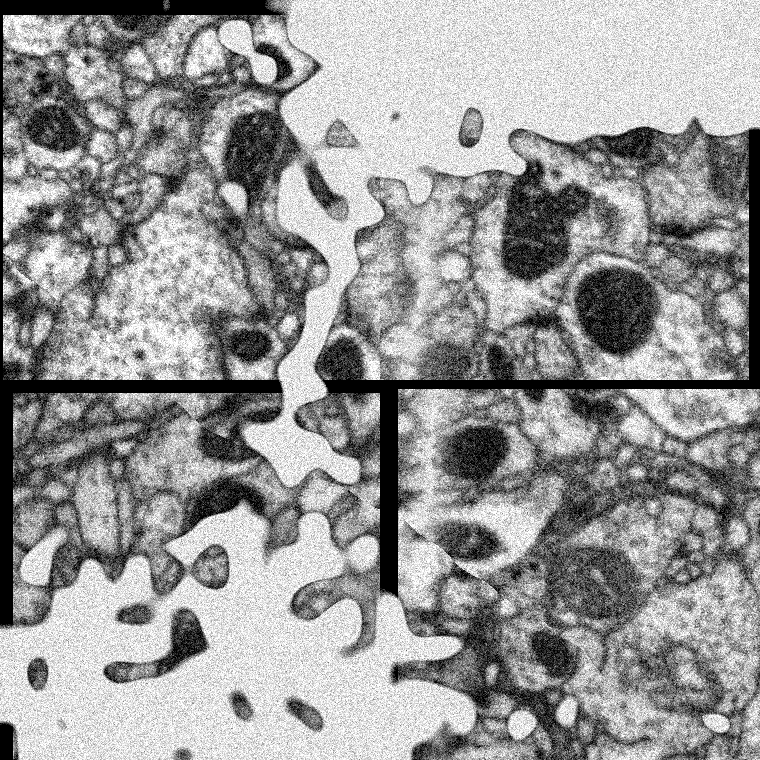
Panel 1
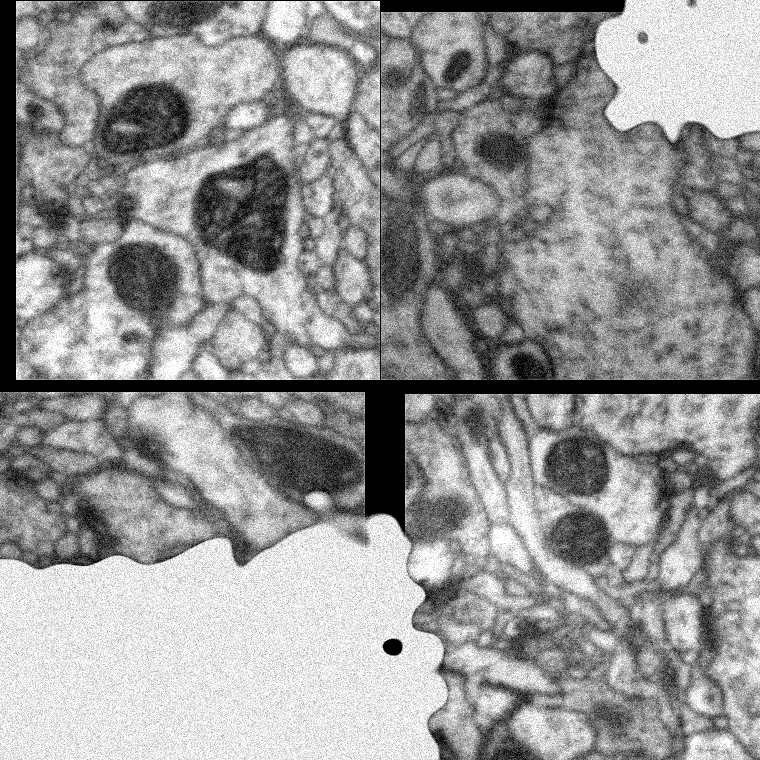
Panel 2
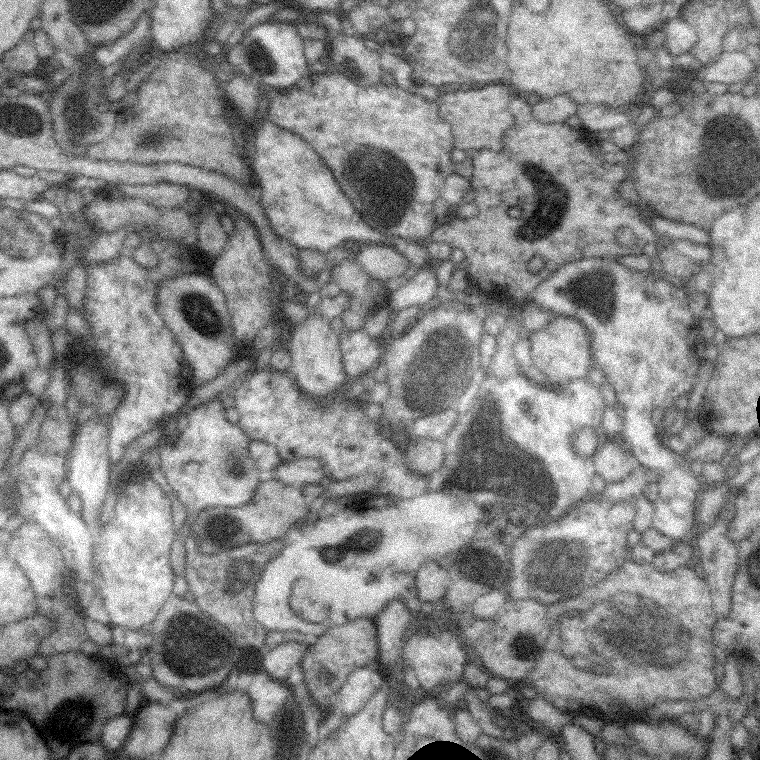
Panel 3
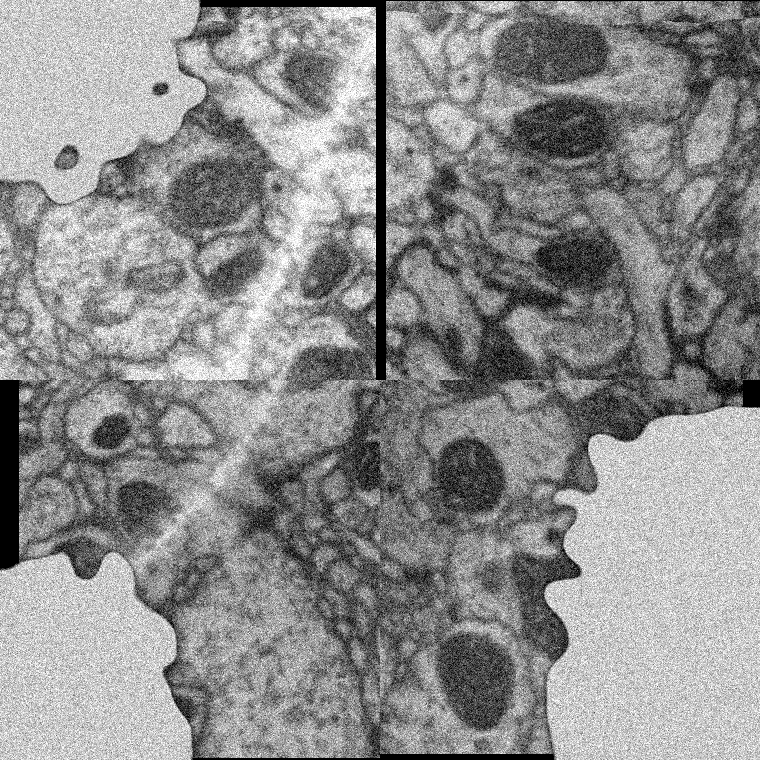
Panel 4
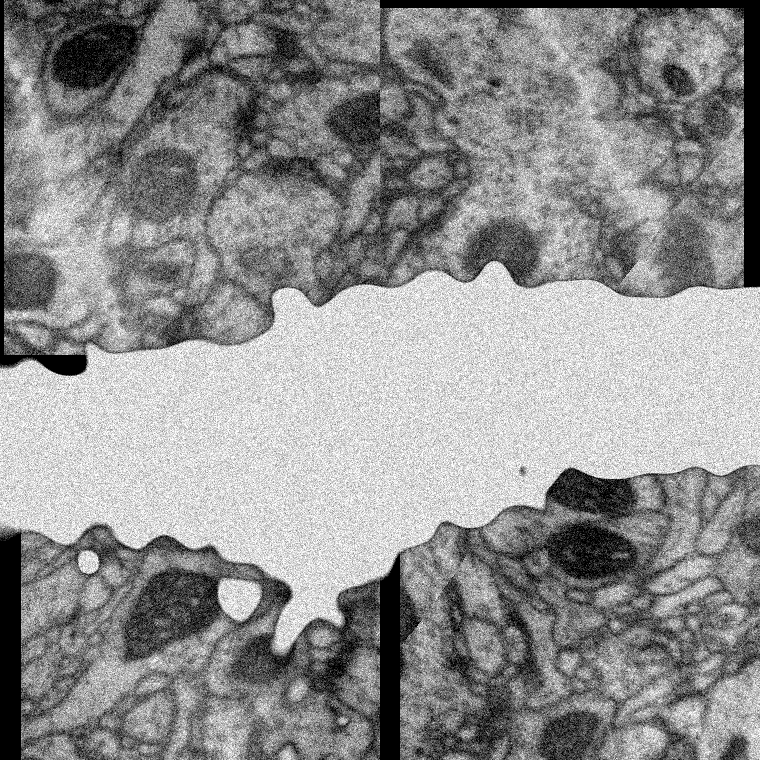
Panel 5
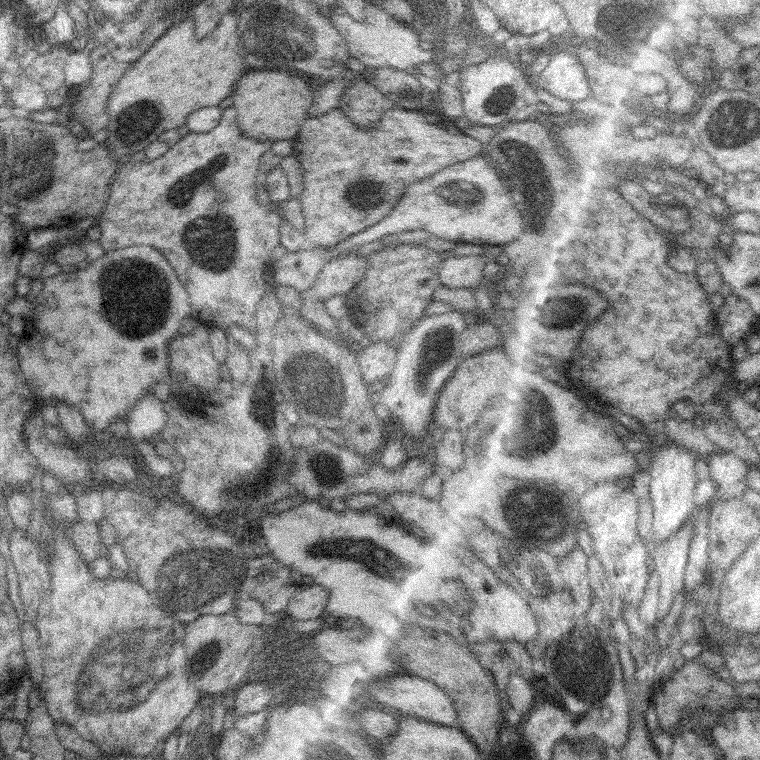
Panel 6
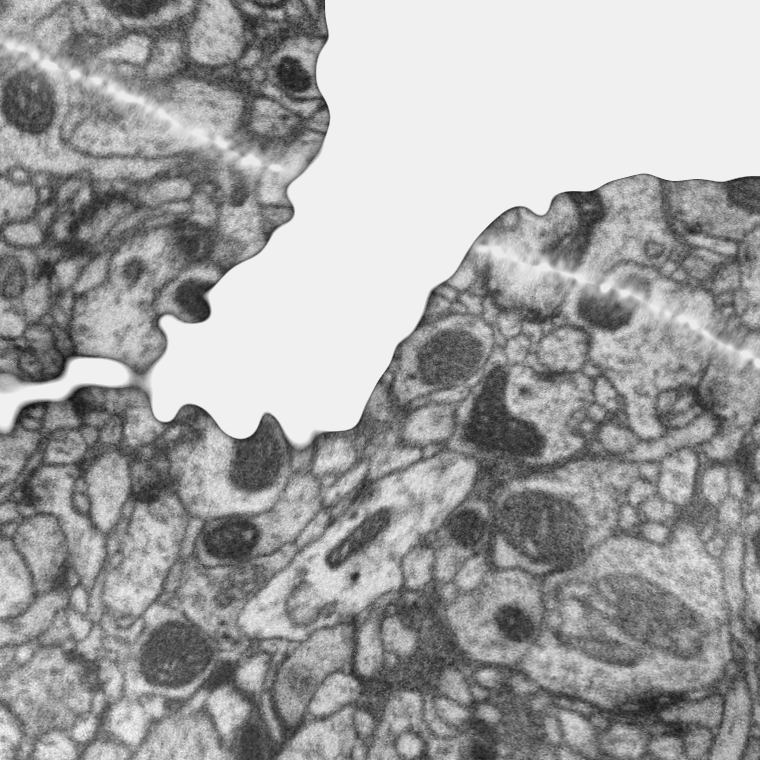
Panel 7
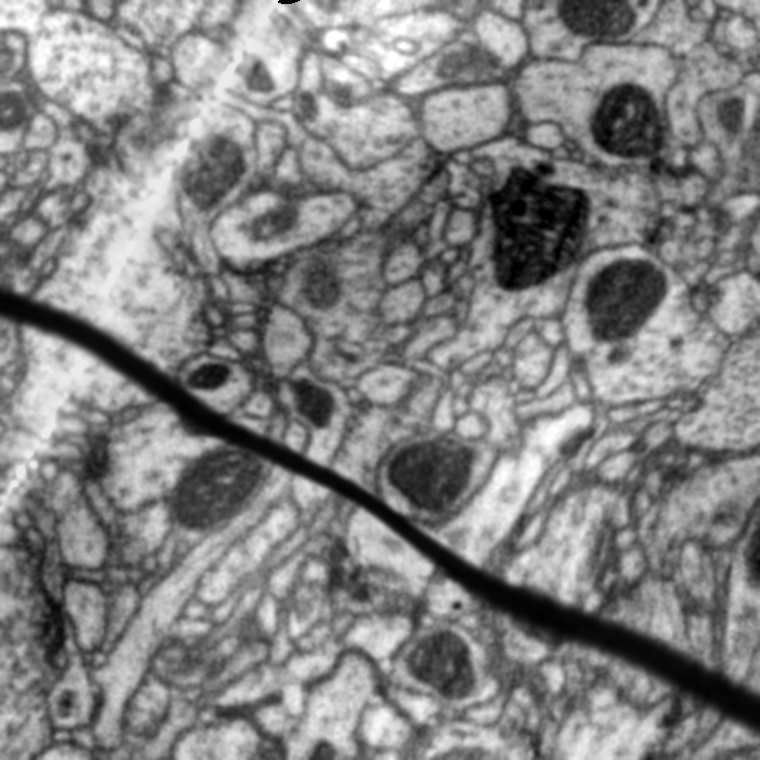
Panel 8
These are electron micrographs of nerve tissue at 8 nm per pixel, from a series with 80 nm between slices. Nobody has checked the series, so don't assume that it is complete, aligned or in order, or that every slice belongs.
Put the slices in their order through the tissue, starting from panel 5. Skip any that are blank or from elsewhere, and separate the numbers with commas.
5, 2, 8, 4, 1, 6, 7, 3

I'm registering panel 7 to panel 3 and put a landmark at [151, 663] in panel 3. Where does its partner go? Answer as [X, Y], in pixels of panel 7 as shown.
[125, 664]

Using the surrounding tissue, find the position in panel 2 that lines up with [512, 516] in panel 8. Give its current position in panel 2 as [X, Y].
[202, 484]

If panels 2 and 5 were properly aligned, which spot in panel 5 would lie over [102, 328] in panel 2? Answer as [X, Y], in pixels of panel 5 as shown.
[292, 717]

